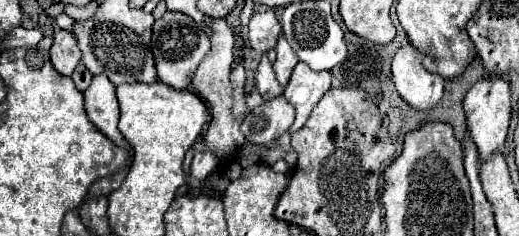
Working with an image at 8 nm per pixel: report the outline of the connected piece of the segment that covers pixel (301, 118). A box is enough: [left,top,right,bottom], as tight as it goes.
[285,63,331,131]

